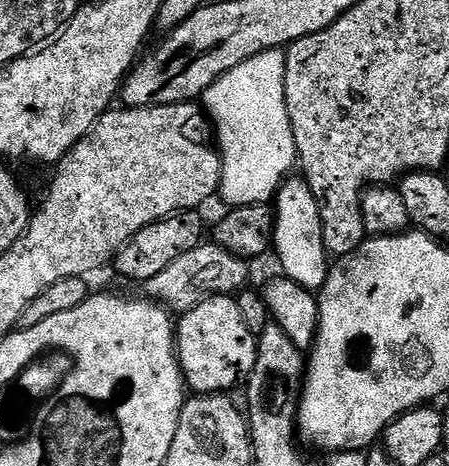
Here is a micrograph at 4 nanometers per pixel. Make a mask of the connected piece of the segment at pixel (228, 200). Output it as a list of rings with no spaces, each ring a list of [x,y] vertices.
[[[272,48],[247,58],[245,62],[239,62],[239,66],[227,70],[202,93],[201,102],[213,125],[215,142],[221,155],[220,200],[229,208],[270,203],[292,173],[292,168],[294,171],[299,158],[286,108],[285,52]]]

